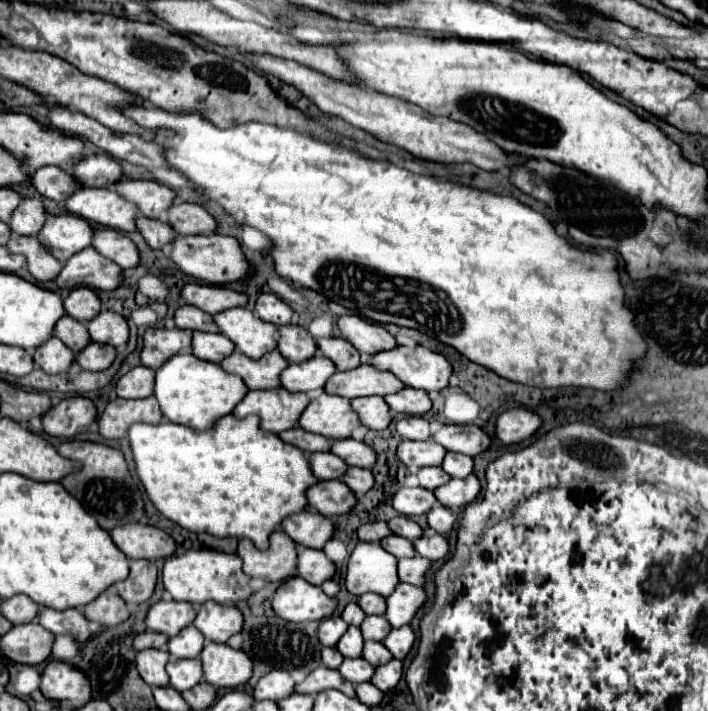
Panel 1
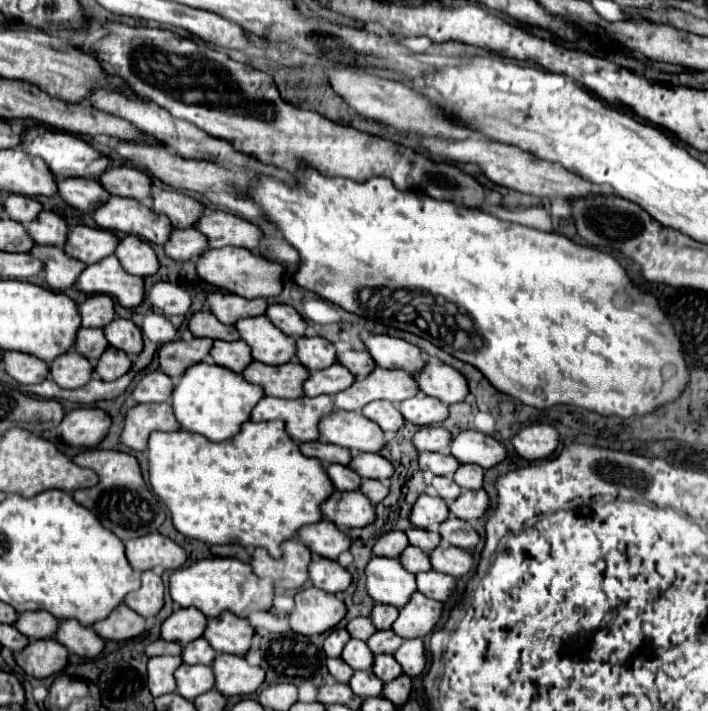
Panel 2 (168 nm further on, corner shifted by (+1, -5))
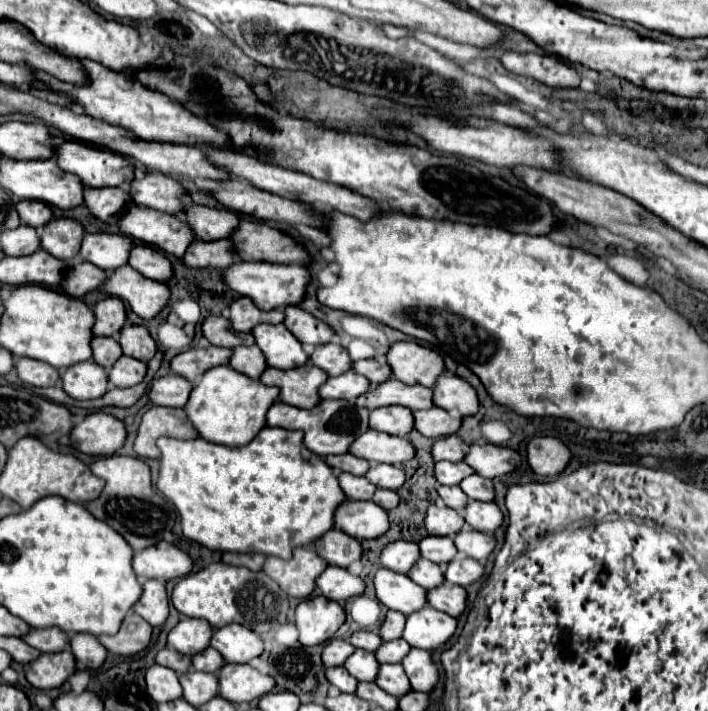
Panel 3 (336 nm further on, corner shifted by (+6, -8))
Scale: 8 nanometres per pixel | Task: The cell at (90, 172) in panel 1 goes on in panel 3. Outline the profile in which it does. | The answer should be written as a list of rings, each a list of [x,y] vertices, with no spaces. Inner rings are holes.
[[[151,171],[143,179],[135,179],[131,183],[131,195],[133,201],[143,207],[151,207],[171,215],[179,215],[181,211],[185,211],[181,197],[187,195],[187,191],[179,181],[163,173]]]

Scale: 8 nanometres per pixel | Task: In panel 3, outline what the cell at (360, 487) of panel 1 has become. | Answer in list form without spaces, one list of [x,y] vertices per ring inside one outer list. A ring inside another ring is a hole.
[[[377,489],[375,495],[373,495],[373,501],[383,507],[385,511],[391,511],[399,505],[399,495],[395,491],[389,491],[389,489]]]

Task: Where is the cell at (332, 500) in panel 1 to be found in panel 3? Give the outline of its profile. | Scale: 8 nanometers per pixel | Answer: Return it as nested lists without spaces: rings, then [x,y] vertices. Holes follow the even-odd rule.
[[[345,501],[335,513],[335,527],[359,541],[377,539],[389,531],[389,517],[373,501]]]

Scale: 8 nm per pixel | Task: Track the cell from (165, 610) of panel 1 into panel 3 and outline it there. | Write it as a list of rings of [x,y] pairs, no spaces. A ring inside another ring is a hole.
[[[181,619],[175,629],[169,633],[169,647],[181,651],[183,655],[197,655],[209,647],[213,637],[213,627],[205,619]]]

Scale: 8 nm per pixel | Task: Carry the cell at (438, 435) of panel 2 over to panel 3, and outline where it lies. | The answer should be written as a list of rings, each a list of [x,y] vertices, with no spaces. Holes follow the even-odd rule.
[[[457,435],[441,437],[433,445],[433,459],[435,461],[463,461],[465,459],[465,443]]]

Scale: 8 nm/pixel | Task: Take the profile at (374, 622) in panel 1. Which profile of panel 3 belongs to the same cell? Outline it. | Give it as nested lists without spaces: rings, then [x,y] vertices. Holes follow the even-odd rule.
[[[395,639],[389,643],[383,643],[375,657],[379,663],[401,663],[401,659],[411,651],[411,645],[405,643],[405,639]]]

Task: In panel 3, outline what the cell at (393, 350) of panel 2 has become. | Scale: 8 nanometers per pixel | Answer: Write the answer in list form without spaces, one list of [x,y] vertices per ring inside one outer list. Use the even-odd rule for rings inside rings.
[[[401,341],[391,345],[387,359],[393,369],[393,377],[407,385],[433,387],[445,371],[443,357],[417,341]]]

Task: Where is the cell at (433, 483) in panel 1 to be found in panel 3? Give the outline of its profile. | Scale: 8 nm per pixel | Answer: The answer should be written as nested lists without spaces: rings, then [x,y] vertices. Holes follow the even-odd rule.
[[[439,485],[437,487],[439,491],[439,497],[443,499],[443,503],[455,511],[463,511],[465,509],[465,503],[469,501],[469,497],[455,485],[455,487],[447,487],[447,485]]]

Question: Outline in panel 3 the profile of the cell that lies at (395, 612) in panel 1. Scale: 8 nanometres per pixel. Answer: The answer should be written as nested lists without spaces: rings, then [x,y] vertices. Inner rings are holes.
[[[427,605],[425,609],[411,613],[407,617],[403,639],[411,647],[435,651],[453,637],[455,629],[457,629],[457,619]]]

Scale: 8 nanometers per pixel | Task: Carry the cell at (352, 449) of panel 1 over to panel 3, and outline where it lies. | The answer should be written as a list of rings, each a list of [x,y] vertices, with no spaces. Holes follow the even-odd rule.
[[[385,463],[383,465],[373,465],[365,477],[373,485],[377,485],[377,487],[393,489],[393,491],[397,491],[405,483],[405,471],[403,471],[403,467],[385,465]]]

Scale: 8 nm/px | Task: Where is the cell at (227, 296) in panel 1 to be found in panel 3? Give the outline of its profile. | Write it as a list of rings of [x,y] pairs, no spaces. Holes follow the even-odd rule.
[[[241,297],[237,299],[231,307],[231,325],[235,331],[245,331],[249,333],[255,325],[259,323],[283,323],[285,311],[283,309],[273,309],[273,311],[261,311],[259,307],[255,307],[255,303],[249,297]]]

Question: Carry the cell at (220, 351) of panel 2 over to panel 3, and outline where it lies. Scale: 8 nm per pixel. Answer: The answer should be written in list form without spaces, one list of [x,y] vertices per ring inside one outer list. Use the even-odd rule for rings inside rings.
[[[257,345],[233,349],[233,357],[229,359],[229,365],[235,371],[245,373],[251,379],[259,379],[261,371],[265,371],[269,367],[269,365],[265,365],[265,355],[261,355],[261,349]]]

